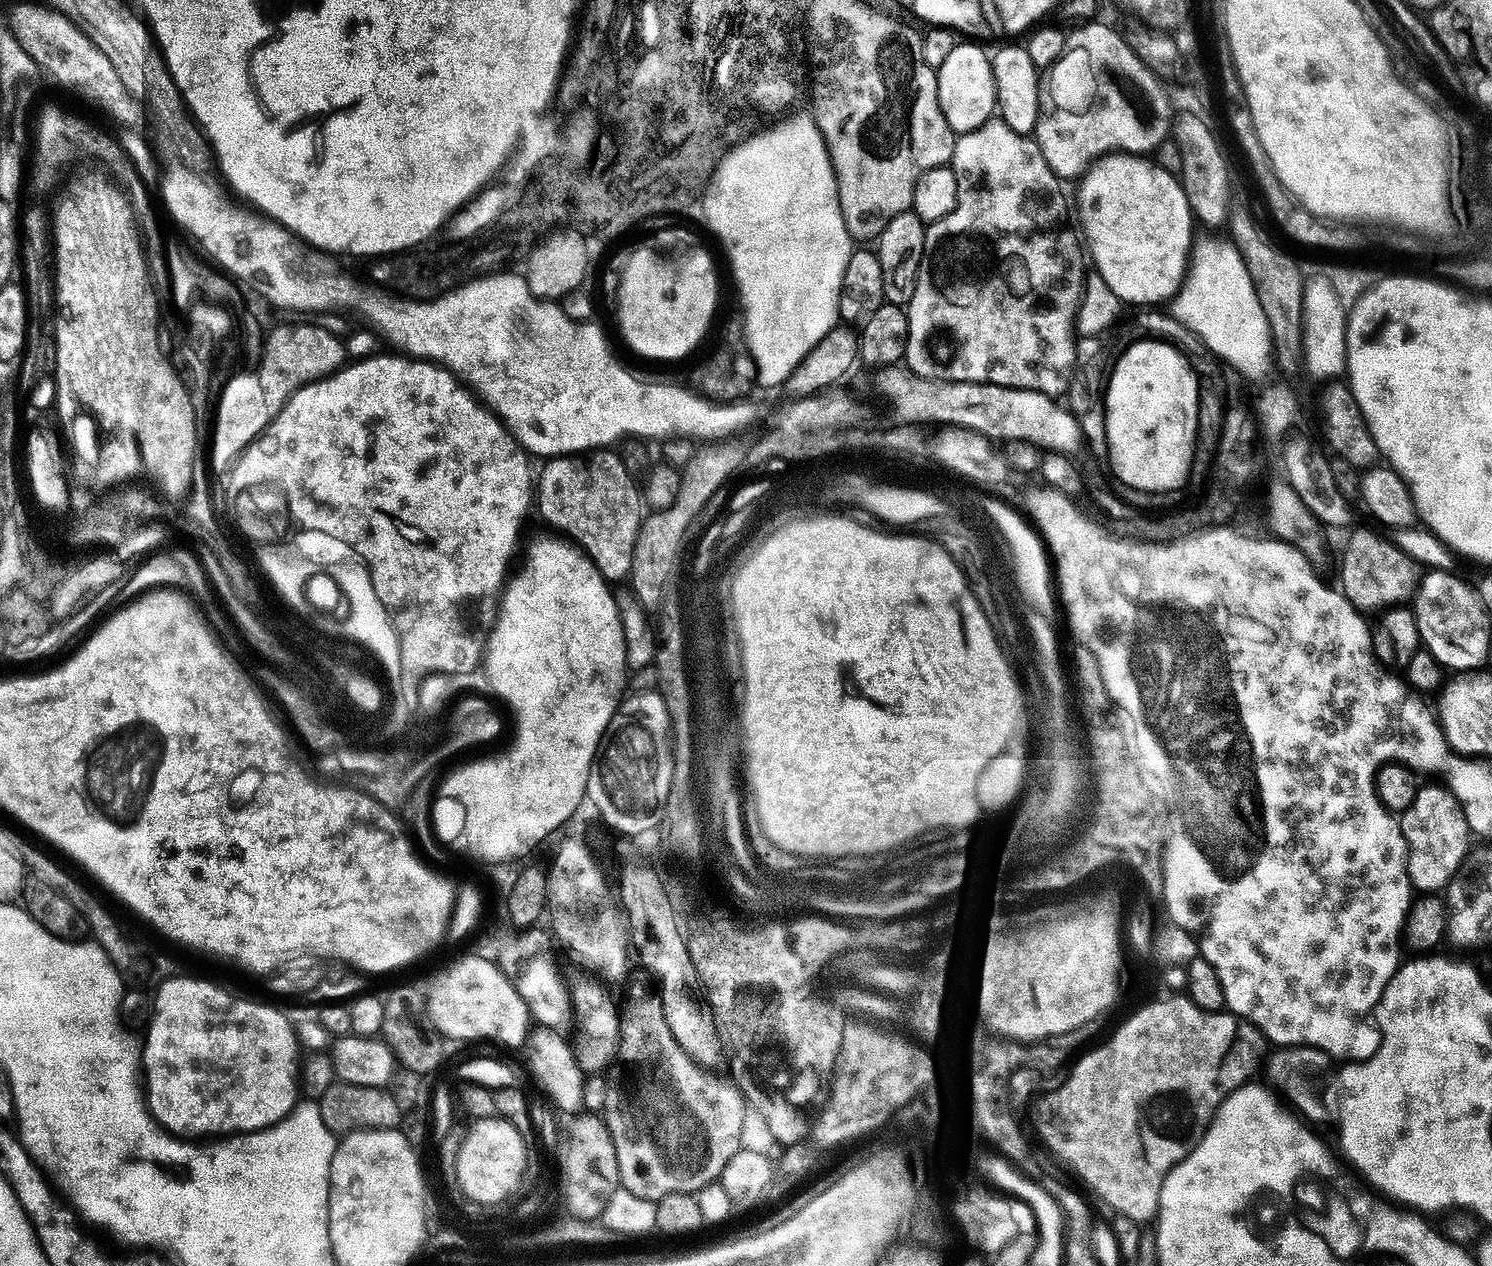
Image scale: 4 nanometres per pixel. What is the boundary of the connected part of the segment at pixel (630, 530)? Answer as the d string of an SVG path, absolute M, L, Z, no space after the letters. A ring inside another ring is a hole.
M593 450L587 454L553 456L544 469L539 469L534 484L534 504L540 507L540 516L548 524L553 524L557 533L571 540L581 548L594 562L594 566L603 574L604 579L615 582L629 575L632 570L632 551L636 535L640 529L642 511L642 492L634 481L633 473L626 470L624 461L612 450Z

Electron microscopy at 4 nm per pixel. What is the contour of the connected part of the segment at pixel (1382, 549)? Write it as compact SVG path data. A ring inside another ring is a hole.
M1360 528L1344 544L1344 557L1340 560L1339 587L1344 596L1365 614L1383 613L1397 606L1404 606L1416 595L1422 572L1387 535L1379 536L1368 528Z

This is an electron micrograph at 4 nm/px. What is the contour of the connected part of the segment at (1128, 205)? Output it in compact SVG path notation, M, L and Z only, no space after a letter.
M1113 152L1092 161L1079 177L1079 184L1076 196L1074 192L1074 208L1080 211L1078 228L1091 267L1092 264L1096 267L1093 268L1095 275L1100 276L1125 305L1158 306L1164 298L1171 299L1179 291L1179 284L1187 271L1194 225L1192 208L1179 179L1143 155Z

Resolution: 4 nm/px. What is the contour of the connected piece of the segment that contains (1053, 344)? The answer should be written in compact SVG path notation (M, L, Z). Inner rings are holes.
M999 118L986 121L973 132L961 132L956 137L954 154L950 161L954 170L954 178L958 178L958 202L946 218L931 221L924 230L924 257L918 266L918 282L914 286L914 298L906 305L908 314L908 341L904 360L908 371L922 378L931 380L953 380L954 382L974 382L975 384L997 384L1007 388L1034 390L1053 398L1068 388L1068 379L1072 376L1072 367L1076 362L1076 311L1080 308L1080 300L1084 297L1086 256L1082 251L1082 240L1075 227L1068 228L1068 208L1070 212L1070 196L1064 193L1065 185L1060 177L1054 175L1050 166L1046 166L1046 158L1042 158L1042 150L1031 135L1023 136Z

